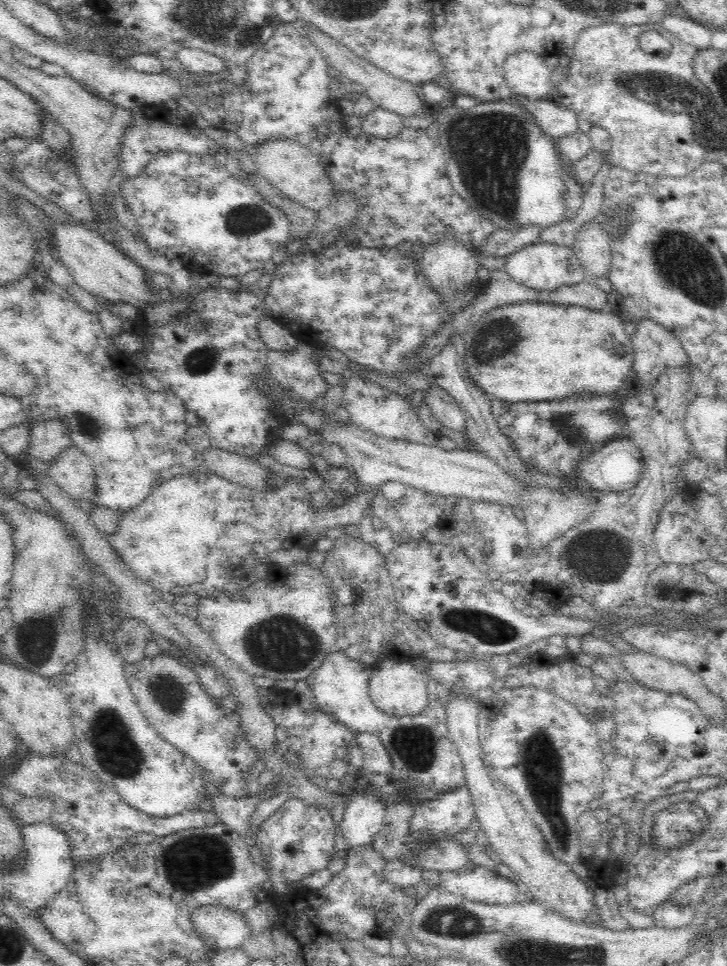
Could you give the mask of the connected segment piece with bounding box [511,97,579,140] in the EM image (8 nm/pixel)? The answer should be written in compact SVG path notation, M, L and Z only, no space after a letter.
M526 97L512 98L526 109L546 136L554 140L578 131L578 114L561 107L550 99L531 100Z

